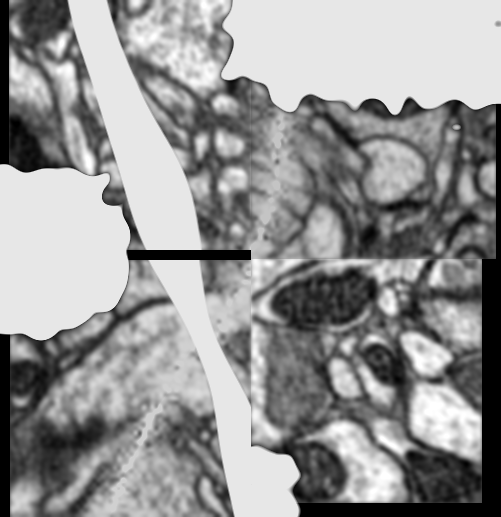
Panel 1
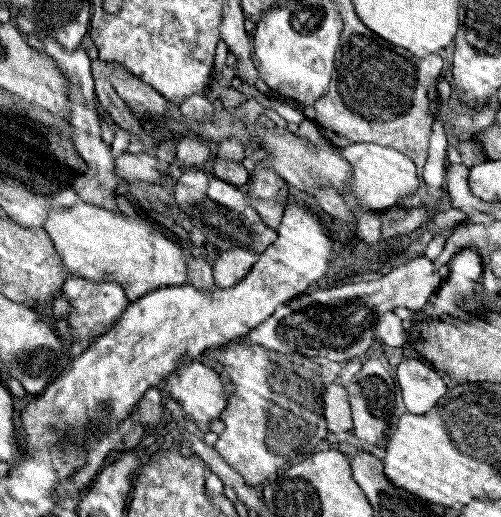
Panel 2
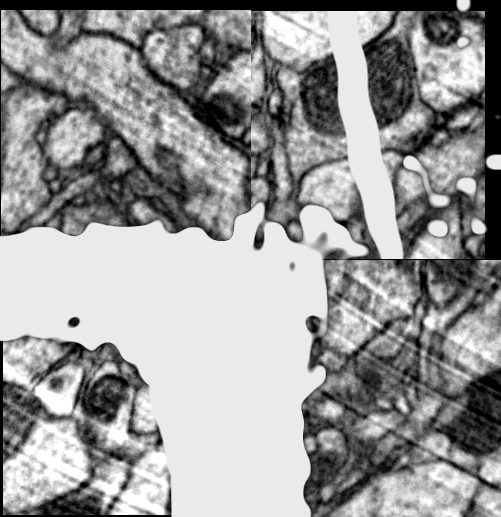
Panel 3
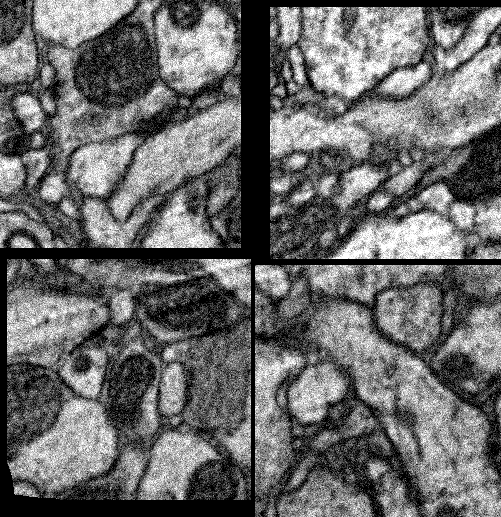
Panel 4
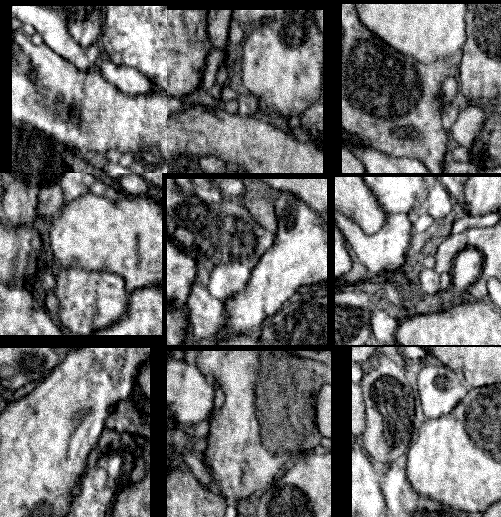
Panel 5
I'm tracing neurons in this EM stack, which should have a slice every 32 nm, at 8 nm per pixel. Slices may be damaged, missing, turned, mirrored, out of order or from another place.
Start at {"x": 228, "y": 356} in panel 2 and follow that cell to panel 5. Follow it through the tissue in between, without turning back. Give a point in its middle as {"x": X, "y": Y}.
{"x": 240, "y": 465}

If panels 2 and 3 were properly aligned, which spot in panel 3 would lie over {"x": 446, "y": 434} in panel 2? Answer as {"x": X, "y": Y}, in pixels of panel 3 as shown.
{"x": 27, "y": 437}

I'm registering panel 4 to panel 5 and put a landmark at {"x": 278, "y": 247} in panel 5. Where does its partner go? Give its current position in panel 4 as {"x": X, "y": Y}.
{"x": 205, "y": 230}

